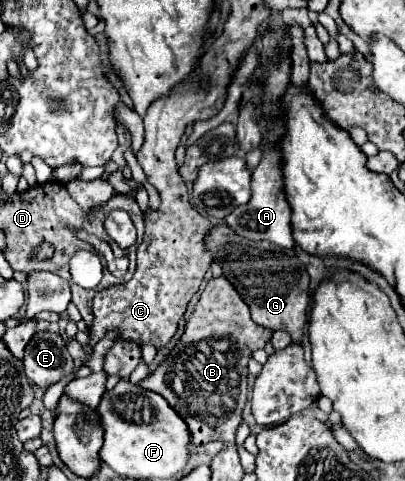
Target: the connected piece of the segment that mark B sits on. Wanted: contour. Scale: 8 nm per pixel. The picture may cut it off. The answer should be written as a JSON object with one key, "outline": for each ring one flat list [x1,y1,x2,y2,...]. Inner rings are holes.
{"outline":[[225,277,211,279,185,323,185,333,179,343,139,385,159,393,195,437,209,433,209,439,219,439,229,445,235,441,235,431,247,401,247,361,255,349,263,349,271,341,271,335,269,329,251,321,247,303]]}

